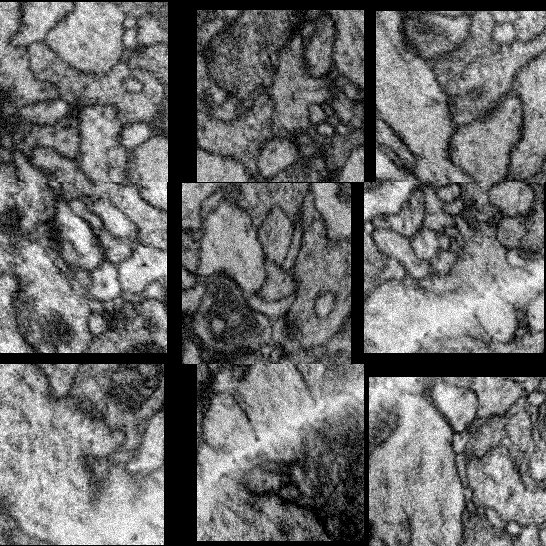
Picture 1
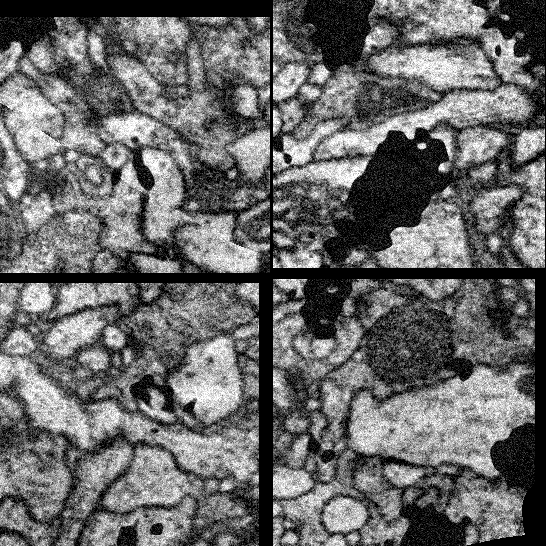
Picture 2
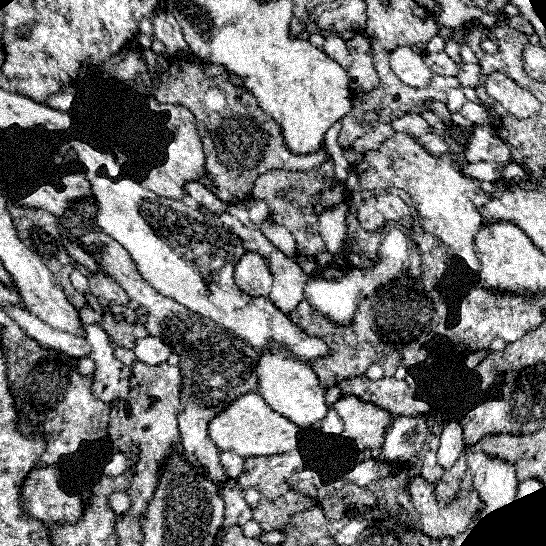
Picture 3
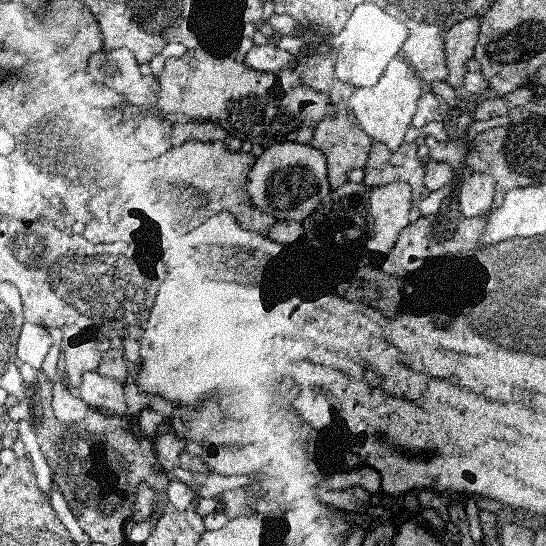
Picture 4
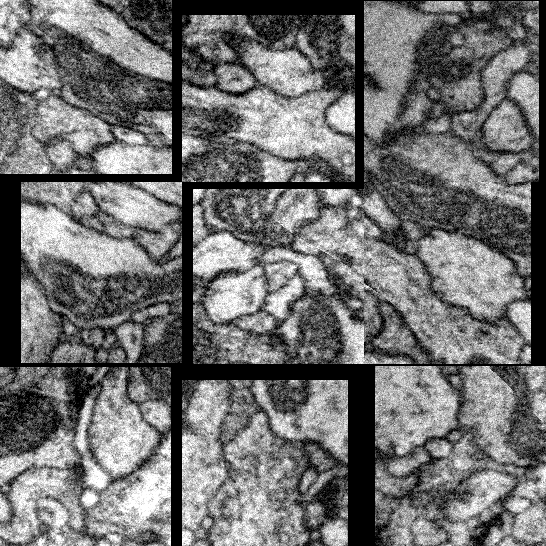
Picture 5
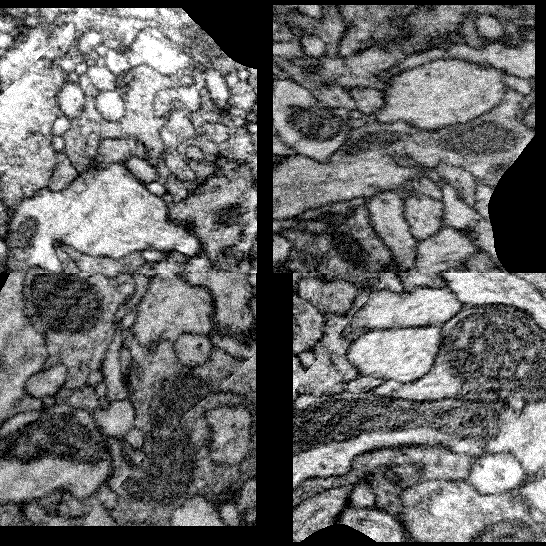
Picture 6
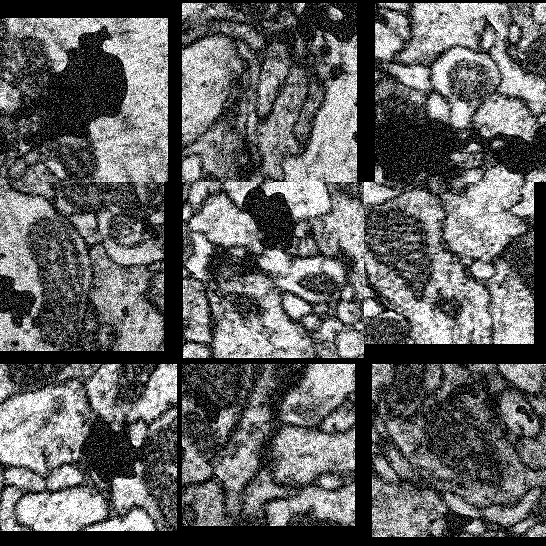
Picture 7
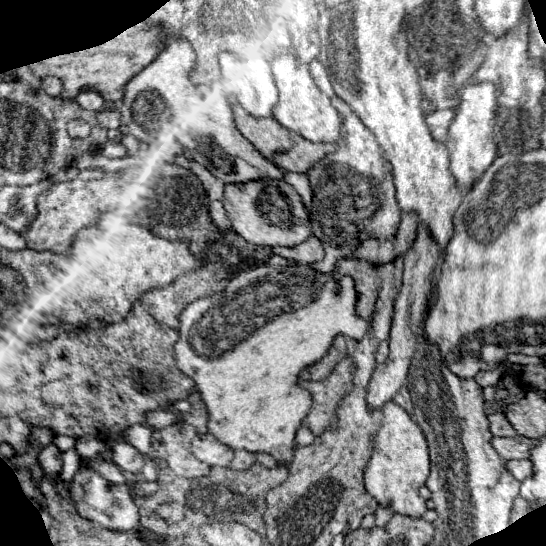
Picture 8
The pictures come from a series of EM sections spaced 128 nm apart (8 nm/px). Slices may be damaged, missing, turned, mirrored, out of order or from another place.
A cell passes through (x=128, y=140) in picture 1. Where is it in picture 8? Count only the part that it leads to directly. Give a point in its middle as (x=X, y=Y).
(x=316, y=70)

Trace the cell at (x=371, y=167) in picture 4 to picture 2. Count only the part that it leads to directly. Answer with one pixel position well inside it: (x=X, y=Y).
(x=63, y=341)

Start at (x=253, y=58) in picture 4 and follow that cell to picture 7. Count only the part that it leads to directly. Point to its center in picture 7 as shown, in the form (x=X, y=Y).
(x=294, y=305)

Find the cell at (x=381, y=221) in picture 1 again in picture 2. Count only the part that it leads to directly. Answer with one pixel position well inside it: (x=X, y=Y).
(x=198, y=303)

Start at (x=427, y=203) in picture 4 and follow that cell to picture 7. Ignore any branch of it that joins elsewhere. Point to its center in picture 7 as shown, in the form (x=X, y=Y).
(x=327, y=481)

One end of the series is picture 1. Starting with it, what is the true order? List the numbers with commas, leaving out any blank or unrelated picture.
1, 2, 3, 6, 5, 8, 7, 4

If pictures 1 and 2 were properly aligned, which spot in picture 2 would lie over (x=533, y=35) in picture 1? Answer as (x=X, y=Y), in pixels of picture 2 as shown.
(x=55, y=542)

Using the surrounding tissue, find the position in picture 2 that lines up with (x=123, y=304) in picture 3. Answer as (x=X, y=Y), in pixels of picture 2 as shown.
(x=319, y=120)

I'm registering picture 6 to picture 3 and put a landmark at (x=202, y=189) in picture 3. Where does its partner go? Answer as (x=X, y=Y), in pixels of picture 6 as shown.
(x=355, y=86)

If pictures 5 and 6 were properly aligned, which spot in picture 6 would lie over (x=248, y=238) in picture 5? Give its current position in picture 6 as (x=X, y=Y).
(x=495, y=300)

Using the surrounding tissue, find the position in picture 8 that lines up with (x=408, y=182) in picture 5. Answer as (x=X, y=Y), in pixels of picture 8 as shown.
(x=431, y=371)

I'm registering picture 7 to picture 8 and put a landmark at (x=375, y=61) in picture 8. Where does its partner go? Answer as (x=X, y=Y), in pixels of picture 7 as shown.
(x=43, y=421)

